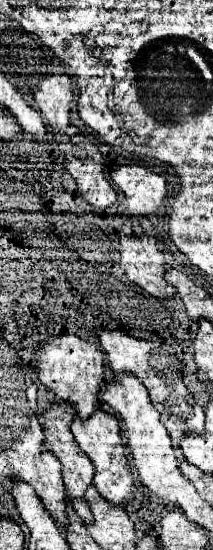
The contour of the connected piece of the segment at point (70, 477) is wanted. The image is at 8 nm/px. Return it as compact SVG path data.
M67 402L63 404L53 404L51 410L47 410L43 414L43 432L45 432L45 446L51 448L51 452L59 458L61 462L61 476L63 476L63 482L65 482L65 490L67 490L67 496L71 500L71 506L75 508L75 512L81 516L81 520L85 524L91 524L93 522L93 514L89 510L89 504L85 502L85 490L89 488L89 484L93 482L93 474L95 474L95 468L93 468L93 462L89 460L89 456L77 446L71 430L69 430L69 424L73 422L75 418L75 408L71 408Z

